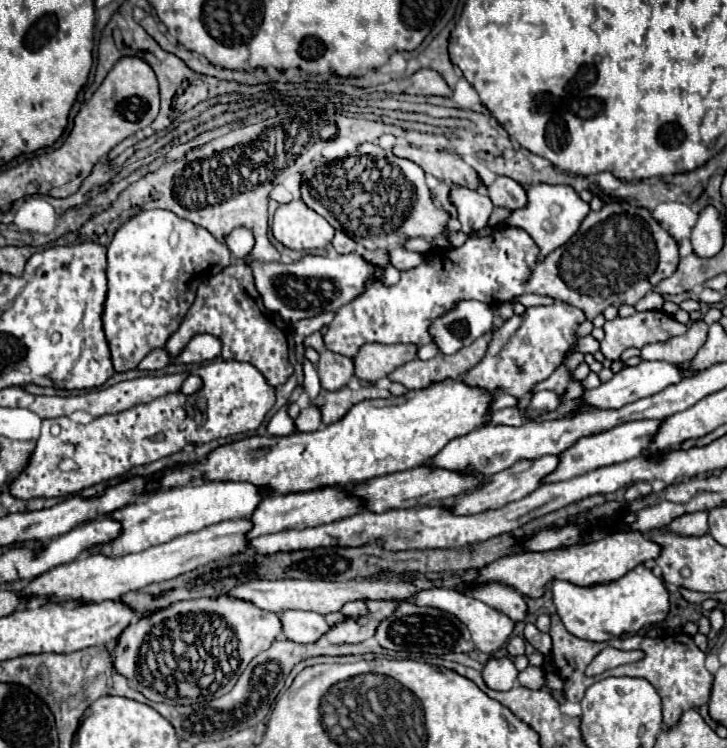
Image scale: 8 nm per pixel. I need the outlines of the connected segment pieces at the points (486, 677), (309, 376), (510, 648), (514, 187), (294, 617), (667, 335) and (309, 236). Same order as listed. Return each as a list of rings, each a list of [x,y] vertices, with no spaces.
[[[509,657],[491,659],[483,667],[483,681],[493,691],[509,691],[517,685],[517,669]]]
[[[305,359],[305,361],[303,361],[303,369],[305,369],[303,391],[305,391],[311,399],[315,399],[315,397],[319,395],[319,391],[321,391],[321,383],[319,383],[319,375],[317,375],[317,371],[315,371],[315,365]]]
[[[518,636],[510,637],[506,649],[510,657],[516,657],[525,653],[524,639]]]
[[[499,177],[491,187],[487,187],[487,193],[495,207],[503,207],[509,211],[527,207],[527,193],[523,185],[509,177]]]
[[[285,611],[281,623],[285,637],[295,643],[315,643],[331,629],[325,617],[313,611]]]
[[[643,311],[627,319],[613,319],[603,325],[605,339],[601,341],[601,353],[613,361],[629,347],[641,349],[647,343],[665,343],[677,335],[683,335],[683,325],[663,311]]]
[[[303,201],[281,205],[275,211],[271,229],[279,243],[295,251],[325,249],[335,235],[335,229]]]

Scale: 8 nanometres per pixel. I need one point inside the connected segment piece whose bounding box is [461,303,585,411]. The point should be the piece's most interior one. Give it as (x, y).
(542, 336)

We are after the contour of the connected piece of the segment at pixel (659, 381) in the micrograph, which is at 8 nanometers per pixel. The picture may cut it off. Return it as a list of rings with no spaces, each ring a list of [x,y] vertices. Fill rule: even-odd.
[[[641,361],[639,365],[635,367],[625,367],[621,373],[613,375],[611,381],[607,383],[601,383],[597,389],[591,389],[591,391],[585,391],[581,401],[583,405],[591,407],[591,409],[599,409],[599,411],[615,411],[615,409],[621,409],[633,401],[639,401],[639,399],[645,399],[645,397],[651,397],[659,391],[663,391],[665,387],[673,385],[673,383],[679,383],[685,375],[691,375],[691,373],[685,373],[685,371],[679,371],[673,363],[667,363],[667,361]]]

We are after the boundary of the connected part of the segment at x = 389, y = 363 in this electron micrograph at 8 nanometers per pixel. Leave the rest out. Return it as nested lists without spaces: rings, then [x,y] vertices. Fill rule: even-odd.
[[[367,343],[353,357],[355,377],[359,377],[361,381],[367,381],[367,383],[375,383],[377,379],[389,375],[393,369],[415,359],[415,355],[417,355],[415,345]]]

